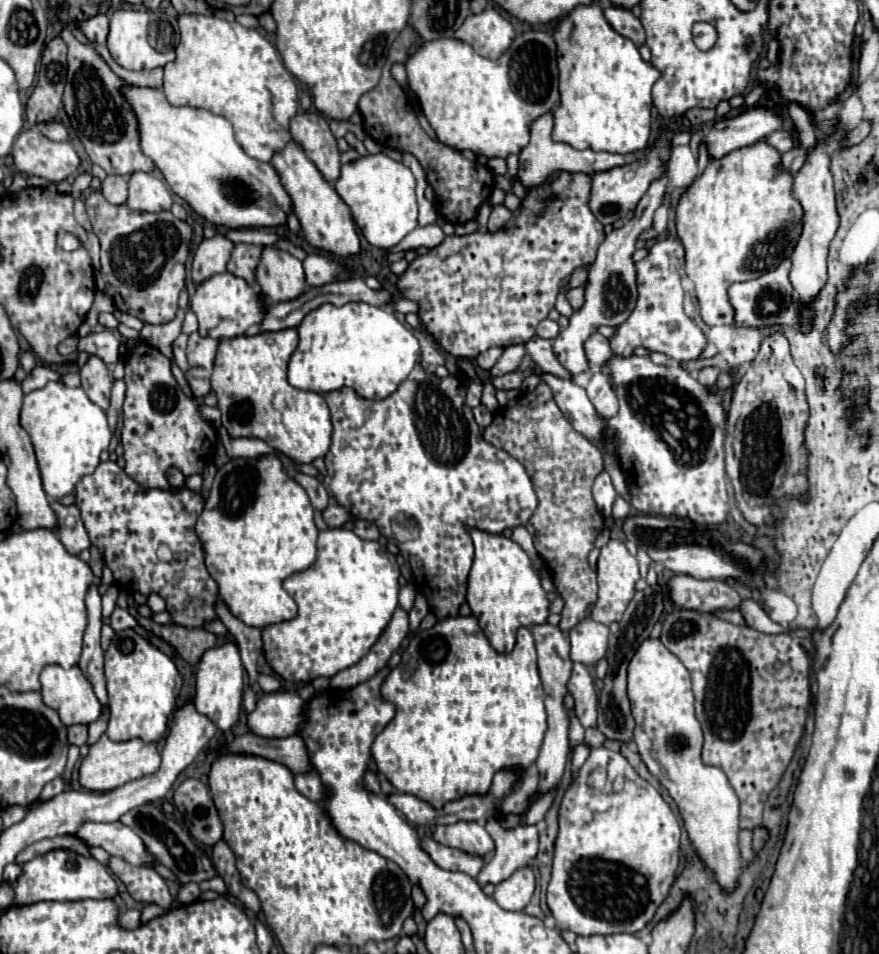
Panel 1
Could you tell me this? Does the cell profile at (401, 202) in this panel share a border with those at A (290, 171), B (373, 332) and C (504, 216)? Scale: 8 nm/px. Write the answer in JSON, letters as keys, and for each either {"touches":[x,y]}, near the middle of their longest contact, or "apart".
{"A":{"touches":[348,209]},"B":"apart","C":"apart"}

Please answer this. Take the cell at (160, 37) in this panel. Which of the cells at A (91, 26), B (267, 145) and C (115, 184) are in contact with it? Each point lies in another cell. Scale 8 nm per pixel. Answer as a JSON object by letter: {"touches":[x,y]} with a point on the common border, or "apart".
{"A":{"touches":[108,29]},"B":{"touches":[174,48]},"C":"apart"}

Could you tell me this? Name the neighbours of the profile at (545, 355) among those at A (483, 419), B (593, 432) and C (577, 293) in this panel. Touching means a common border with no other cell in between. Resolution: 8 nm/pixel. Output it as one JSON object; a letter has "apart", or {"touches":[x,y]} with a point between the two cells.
{"A":"apart","B":{"touches":[555,374]},"C":"apart"}

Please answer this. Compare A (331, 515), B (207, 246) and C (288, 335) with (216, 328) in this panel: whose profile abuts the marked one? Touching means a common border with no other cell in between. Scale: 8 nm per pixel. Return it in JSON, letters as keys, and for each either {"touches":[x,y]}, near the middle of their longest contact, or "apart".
{"A":"apart","B":{"touches":[209,278]},"C":{"touches":[233,338]}}

